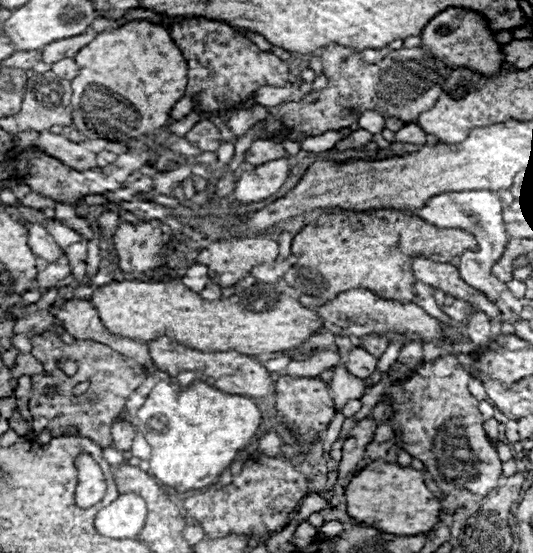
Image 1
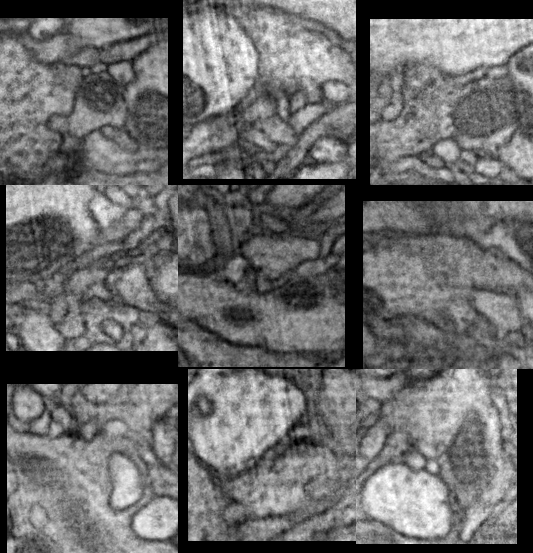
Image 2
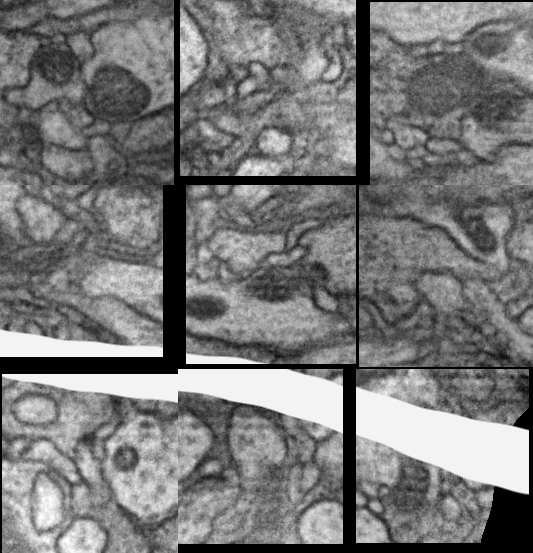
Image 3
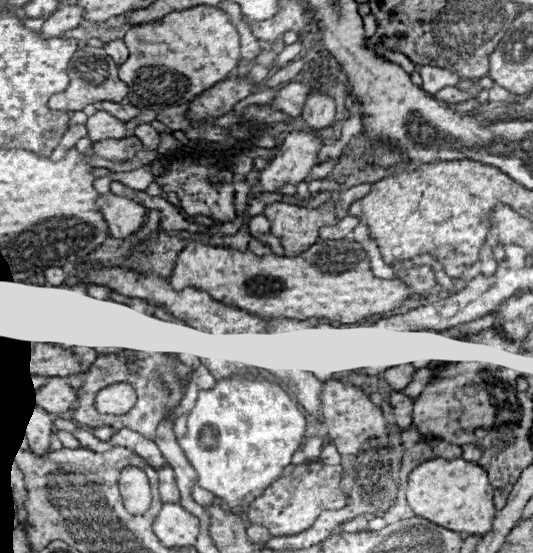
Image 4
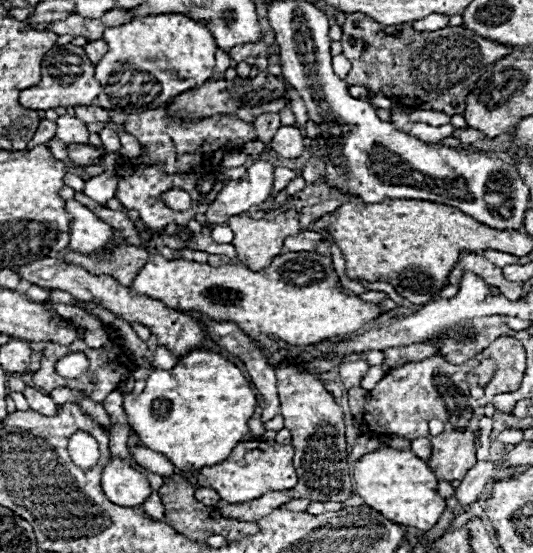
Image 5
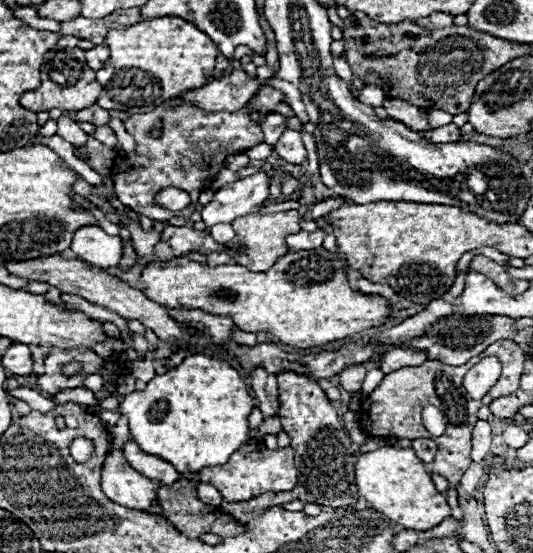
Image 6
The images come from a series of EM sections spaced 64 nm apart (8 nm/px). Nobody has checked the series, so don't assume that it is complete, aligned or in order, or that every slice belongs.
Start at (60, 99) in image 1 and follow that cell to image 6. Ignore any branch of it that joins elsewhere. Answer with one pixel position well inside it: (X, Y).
(54, 95)

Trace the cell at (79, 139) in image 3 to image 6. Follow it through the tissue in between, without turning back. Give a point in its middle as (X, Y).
(72, 133)

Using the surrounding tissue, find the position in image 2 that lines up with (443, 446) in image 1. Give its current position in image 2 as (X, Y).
(460, 451)

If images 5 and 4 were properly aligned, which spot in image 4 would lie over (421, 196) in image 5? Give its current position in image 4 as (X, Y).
(459, 159)

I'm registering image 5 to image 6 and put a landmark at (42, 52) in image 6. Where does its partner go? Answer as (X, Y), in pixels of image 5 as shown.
(42, 52)

